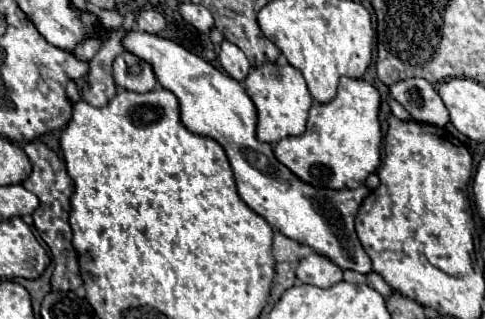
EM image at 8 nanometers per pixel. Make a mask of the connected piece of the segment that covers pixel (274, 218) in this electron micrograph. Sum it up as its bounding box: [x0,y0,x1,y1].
[121,31,371,273]

